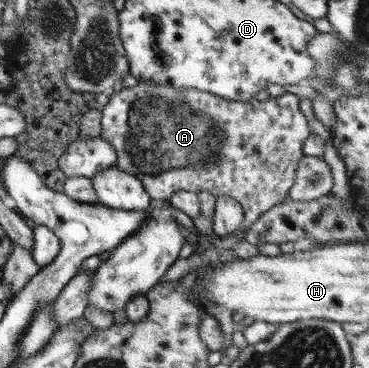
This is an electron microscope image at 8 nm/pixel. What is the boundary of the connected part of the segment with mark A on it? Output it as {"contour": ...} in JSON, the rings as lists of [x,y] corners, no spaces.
{"contour":[[[151,81],[141,82],[131,87],[122,87],[109,95],[108,101],[100,110],[100,137],[115,151],[113,166],[139,180],[152,202],[167,201],[176,190],[188,190],[196,193],[206,190],[215,197],[227,195],[241,205],[243,211],[242,223],[249,226],[258,219],[259,215],[263,215],[266,210],[283,201],[286,198],[287,190],[293,185],[297,163],[304,156],[302,153],[303,141],[309,134],[306,118],[298,107],[298,101],[299,99],[295,95],[285,92],[283,95],[270,97],[263,101],[249,99],[245,102],[237,102],[195,88],[173,88],[168,85],[155,84]]]}

